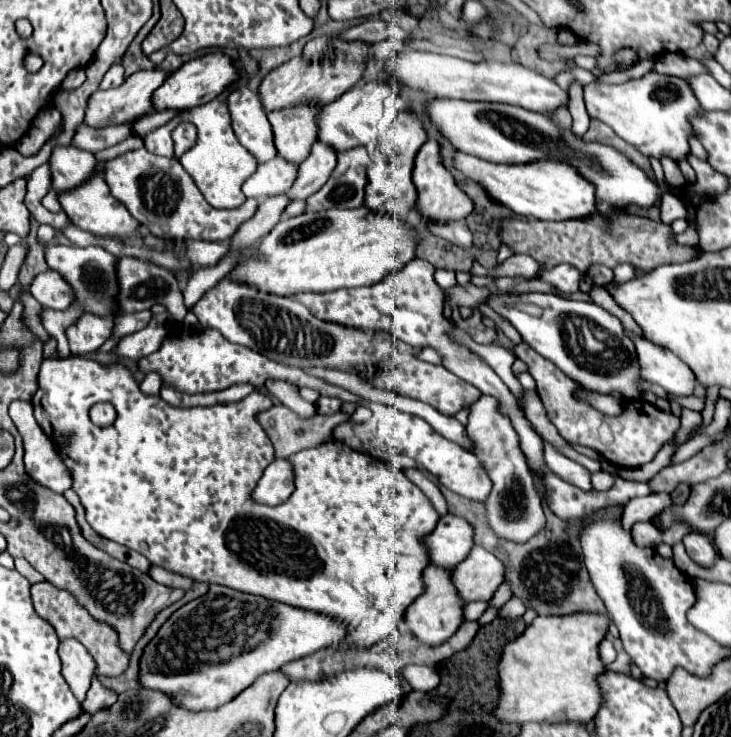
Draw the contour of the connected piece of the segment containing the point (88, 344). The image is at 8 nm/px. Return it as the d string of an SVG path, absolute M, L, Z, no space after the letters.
M85 314L81 316L81 320L75 320L75 324L71 324L65 330L65 336L69 340L71 352L87 354L97 350L103 342L107 342L113 336L113 328L115 328L115 322L111 318Z

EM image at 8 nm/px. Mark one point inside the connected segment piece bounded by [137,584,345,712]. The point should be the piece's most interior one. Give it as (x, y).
(209, 650)

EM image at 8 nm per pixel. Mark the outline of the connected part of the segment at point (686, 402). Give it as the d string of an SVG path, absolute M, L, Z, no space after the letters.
M668 394L667 397L669 401L673 400L678 404L680 404L682 407L686 407L691 410L699 412L703 411L704 400L702 398L698 398L696 396L689 396L689 397L675 396L672 394Z

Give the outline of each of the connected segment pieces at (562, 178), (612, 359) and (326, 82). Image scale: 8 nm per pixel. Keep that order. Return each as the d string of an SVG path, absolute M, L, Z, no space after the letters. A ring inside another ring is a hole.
M455 150L453 166L465 178L481 186L495 202L511 208L519 216L537 220L569 220L589 216L595 210L595 186L567 160L543 158L527 164L493 164L473 154Z
M535 292L519 294L519 296L517 294L507 294L507 296L491 294L487 298L487 304L495 312L505 316L535 352L539 352L543 358L551 360L581 388L595 392L595 394L617 392L625 400L639 400L639 396L643 394L643 390L639 388L639 382L643 382L643 376L641 376L641 366L637 362L635 344L625 334L621 320L617 316L613 316L611 312L607 312L605 308L601 308L597 304L575 302L575 300L565 300L561 296L535 294ZM525 304L539 306L539 310L541 310L539 316L525 312ZM509 308L517 308L517 310L509 310ZM589 332L615 332L615 334L609 334L607 340L597 340ZM621 336L623 336L623 340L613 340L613 338L621 338Z
M331 40L335 48L335 58L325 60L325 64L305 64L299 56L283 62L281 66L273 68L259 86L259 98L263 102L265 112L283 110L289 106L303 106L303 104L319 104L325 106L327 102L337 100L343 92L347 92L353 84L357 84L365 74L365 64L369 64L369 52L365 42L341 42Z

